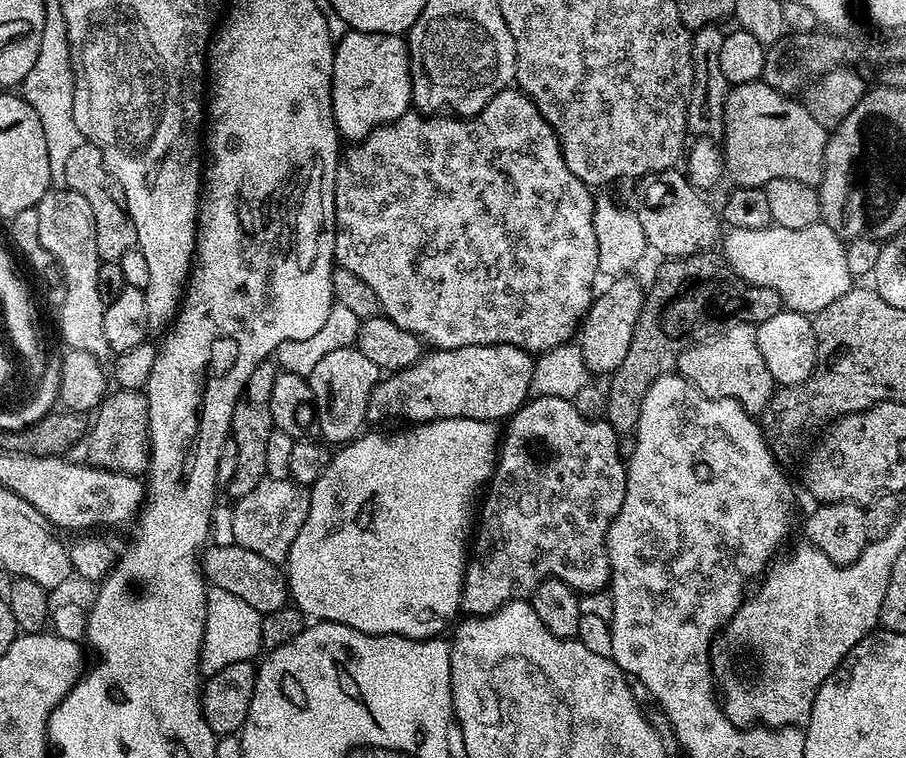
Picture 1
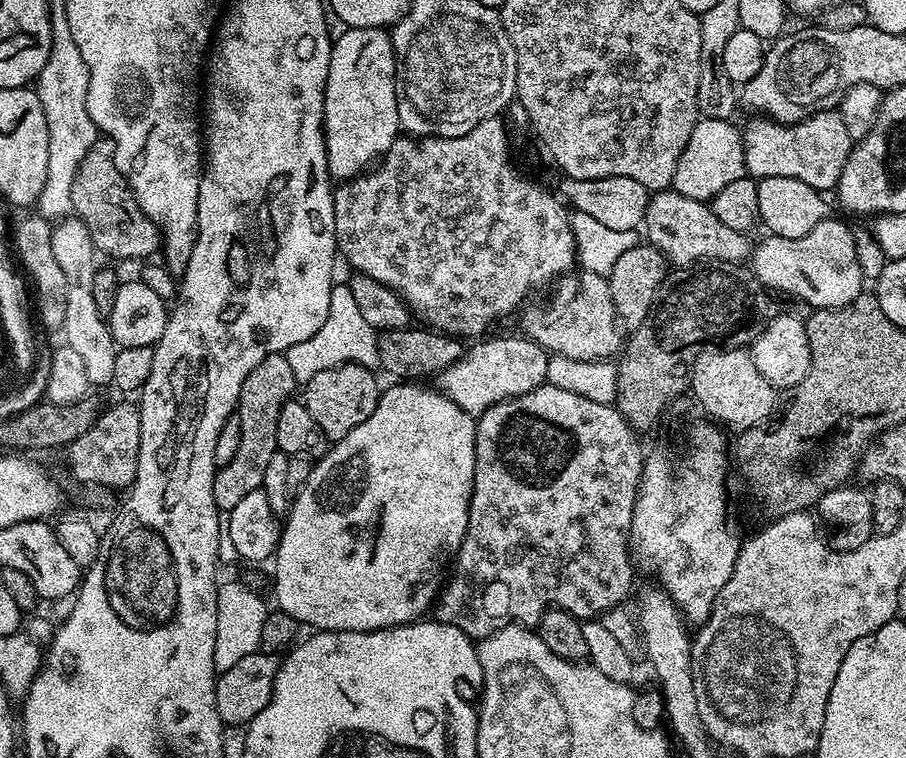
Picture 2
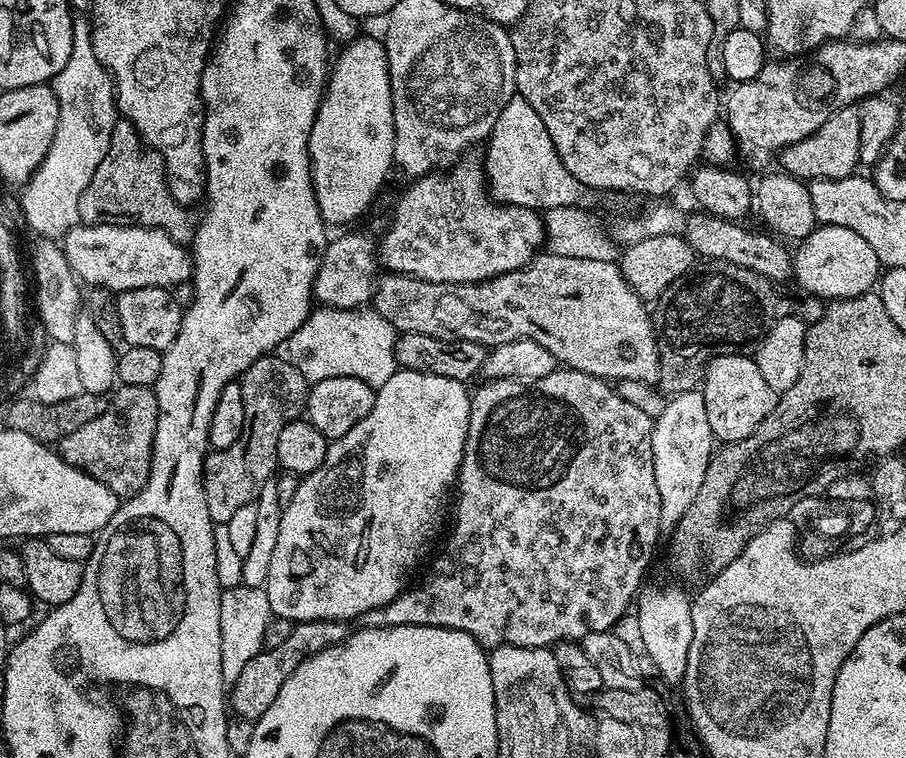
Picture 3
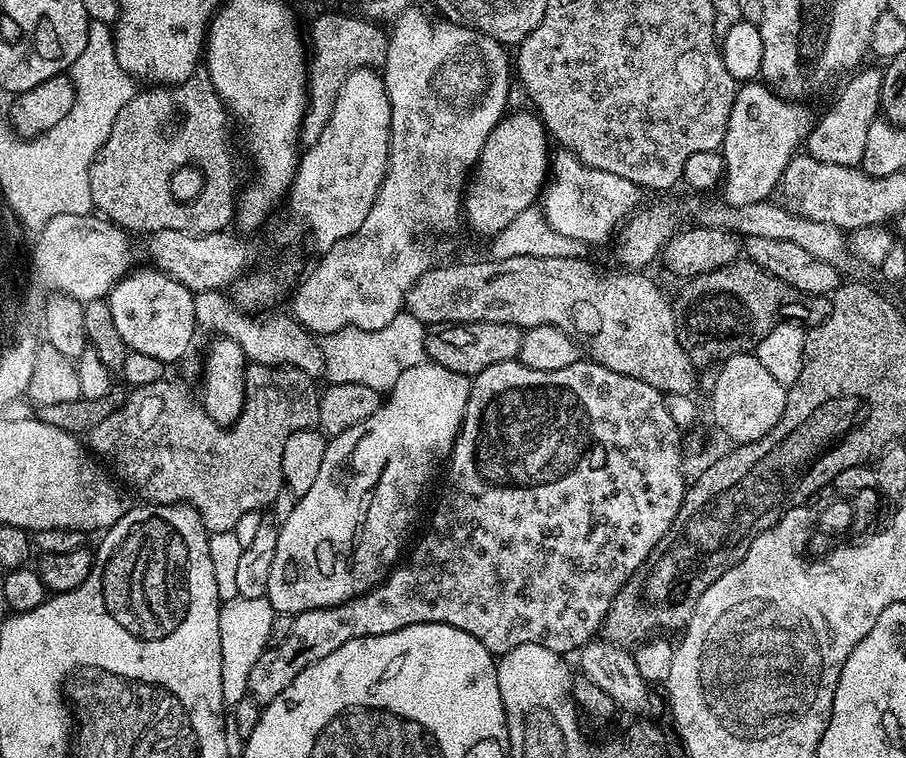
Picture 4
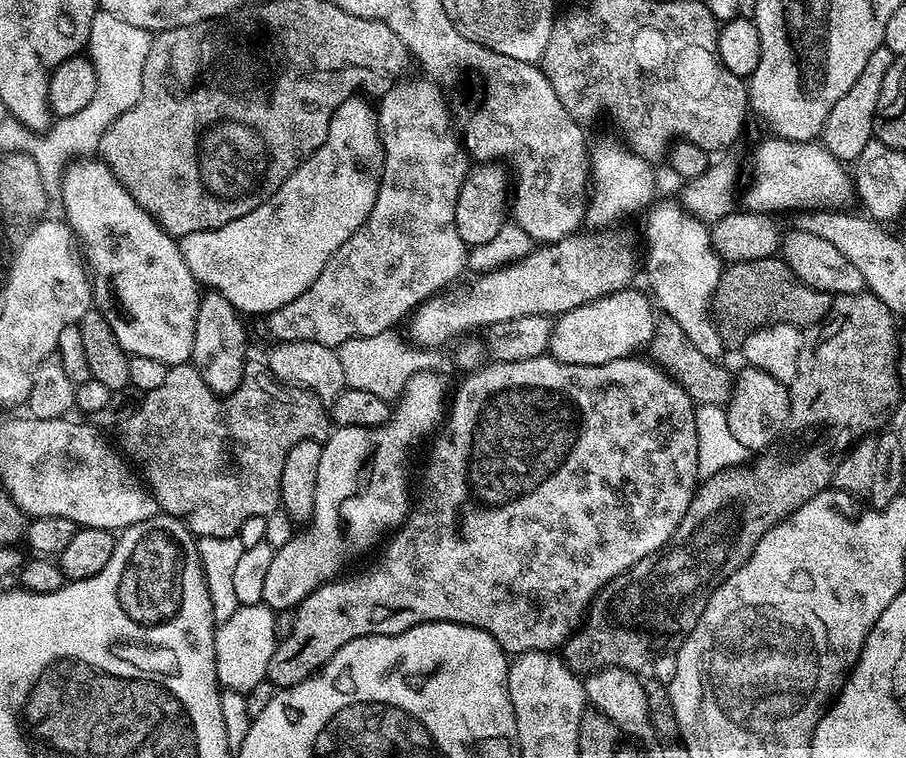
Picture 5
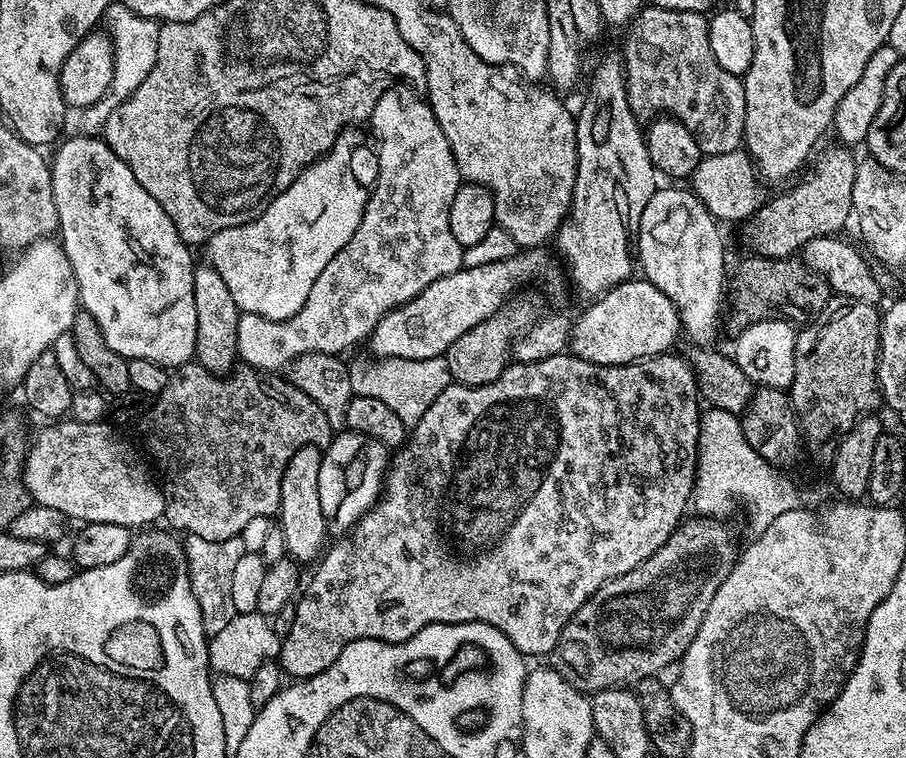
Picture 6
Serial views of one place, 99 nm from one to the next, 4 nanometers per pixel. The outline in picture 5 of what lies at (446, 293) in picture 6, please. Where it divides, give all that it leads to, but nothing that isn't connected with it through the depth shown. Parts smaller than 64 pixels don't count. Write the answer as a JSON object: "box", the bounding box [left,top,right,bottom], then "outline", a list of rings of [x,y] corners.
{"box":[410,230,636,350],"outline":[[[616,230],[587,231],[552,244],[543,243],[514,264],[477,275],[476,281],[457,296],[431,296],[410,317],[411,339],[421,348],[436,350],[439,344],[447,342],[448,336],[471,328],[487,330],[491,324],[526,318],[530,314],[555,318],[561,312],[629,287],[636,272],[636,252],[631,238],[624,232],[612,232]]]}

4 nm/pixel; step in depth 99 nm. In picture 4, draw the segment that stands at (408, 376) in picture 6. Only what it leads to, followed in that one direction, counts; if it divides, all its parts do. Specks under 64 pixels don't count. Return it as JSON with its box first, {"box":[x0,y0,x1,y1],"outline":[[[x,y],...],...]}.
{"box":[319,314,425,393],"outline":[[[404,314],[382,326],[382,330],[338,330],[319,341],[324,359],[323,379],[328,384],[358,382],[358,386],[370,386],[370,390],[387,393],[407,368],[425,363],[424,334],[425,329],[415,322],[410,322],[409,317]]]}

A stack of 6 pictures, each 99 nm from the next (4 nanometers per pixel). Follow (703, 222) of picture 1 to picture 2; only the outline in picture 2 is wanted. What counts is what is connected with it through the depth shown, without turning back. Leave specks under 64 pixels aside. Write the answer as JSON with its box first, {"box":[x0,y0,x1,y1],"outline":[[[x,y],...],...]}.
{"box":[642,190,754,266],"outline":[[[673,190],[651,193],[642,228],[648,231],[647,243],[659,248],[669,261],[677,260],[675,263],[680,266],[692,266],[697,262],[744,262],[754,248],[753,241],[748,241],[745,233],[730,230],[730,226],[718,222],[707,203],[683,197]]]}

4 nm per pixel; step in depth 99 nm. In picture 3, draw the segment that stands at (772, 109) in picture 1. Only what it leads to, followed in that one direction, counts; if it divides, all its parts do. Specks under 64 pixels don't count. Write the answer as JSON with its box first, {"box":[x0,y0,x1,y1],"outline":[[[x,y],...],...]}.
{"box":[778,106,862,182],"outline":[[[849,106],[830,114],[822,126],[814,134],[794,142],[779,153],[778,164],[785,173],[796,177],[803,182],[814,180],[837,180],[853,175],[860,164],[860,135],[862,134],[862,122],[860,121],[860,109]]]}

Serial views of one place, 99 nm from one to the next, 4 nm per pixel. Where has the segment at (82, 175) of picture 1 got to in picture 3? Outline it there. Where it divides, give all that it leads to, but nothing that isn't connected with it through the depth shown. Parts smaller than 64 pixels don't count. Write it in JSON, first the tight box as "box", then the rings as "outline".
{"box":[78,119,194,245],"outline":[[[117,119],[112,127],[112,141],[102,158],[98,162],[98,170],[94,170],[94,178],[84,190],[78,202],[78,214],[85,224],[102,224],[111,222],[114,224],[130,224],[138,228],[161,228],[170,238],[174,238],[179,244],[191,245],[194,239],[194,220],[188,217],[189,209],[170,194],[168,182],[164,174],[164,160],[156,152],[145,150],[142,147],[140,135],[136,127],[126,119]]]}

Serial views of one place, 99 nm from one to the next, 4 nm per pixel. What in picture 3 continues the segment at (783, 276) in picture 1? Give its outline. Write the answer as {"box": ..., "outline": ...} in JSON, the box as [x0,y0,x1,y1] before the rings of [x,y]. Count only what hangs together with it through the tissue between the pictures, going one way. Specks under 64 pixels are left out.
{"box":[791,224,882,302],"outline":[[[821,224],[808,237],[799,241],[795,248],[791,257],[791,275],[796,275],[805,293],[828,302],[873,291],[882,275],[882,265],[878,254],[874,254],[874,246],[870,246],[862,234],[846,230],[846,226]]]}

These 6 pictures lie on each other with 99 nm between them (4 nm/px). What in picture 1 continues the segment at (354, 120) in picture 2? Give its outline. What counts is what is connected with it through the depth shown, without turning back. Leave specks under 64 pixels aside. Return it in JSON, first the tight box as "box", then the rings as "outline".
{"box":[332,30,412,142],"outline":[[[349,30],[335,45],[332,113],[336,130],[348,142],[367,138],[376,128],[402,118],[412,108],[412,75],[403,35]]]}

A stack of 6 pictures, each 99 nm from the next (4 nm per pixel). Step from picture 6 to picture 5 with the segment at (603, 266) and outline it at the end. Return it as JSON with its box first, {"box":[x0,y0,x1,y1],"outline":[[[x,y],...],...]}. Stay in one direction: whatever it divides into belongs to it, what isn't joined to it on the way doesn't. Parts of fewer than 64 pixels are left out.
{"box":[586,148,656,230],"outline":[[[604,148],[590,160],[590,205],[586,220],[596,230],[615,225],[612,224],[615,220],[646,207],[656,192],[656,176],[651,170],[653,167],[635,152],[621,149]]]}

